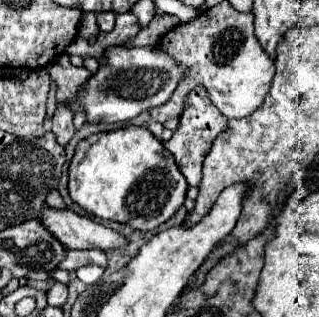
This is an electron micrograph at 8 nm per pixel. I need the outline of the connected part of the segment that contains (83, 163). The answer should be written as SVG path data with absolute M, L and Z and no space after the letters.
M127 125L83 139L69 165L69 195L89 215L117 221L137 231L153 231L175 215L187 195L187 179L169 175L165 147L147 127Z

